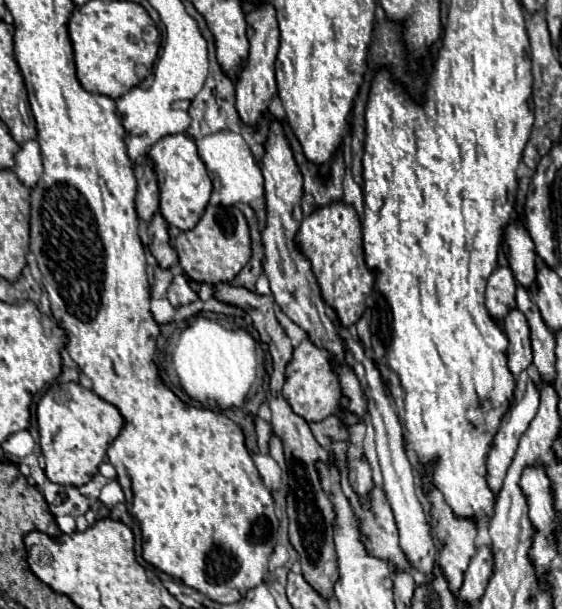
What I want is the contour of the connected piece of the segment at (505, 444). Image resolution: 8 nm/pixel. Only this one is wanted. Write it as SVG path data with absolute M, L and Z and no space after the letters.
M523 371L517 379L517 385L515 385L515 393L513 393L513 405L511 409L507 411L507 415L501 417L501 423L499 423L499 429L491 441L491 447L489 447L489 455L487 455L487 487L493 491L493 495L497 497L499 491L501 491L501 485L503 485L503 479L505 479L505 473L507 473L507 467L509 463L513 461L513 455L517 451L517 443L521 439L521 435L527 431L529 423L533 421L533 417L537 415L537 387L535 387L535 381L527 375L527 371Z

